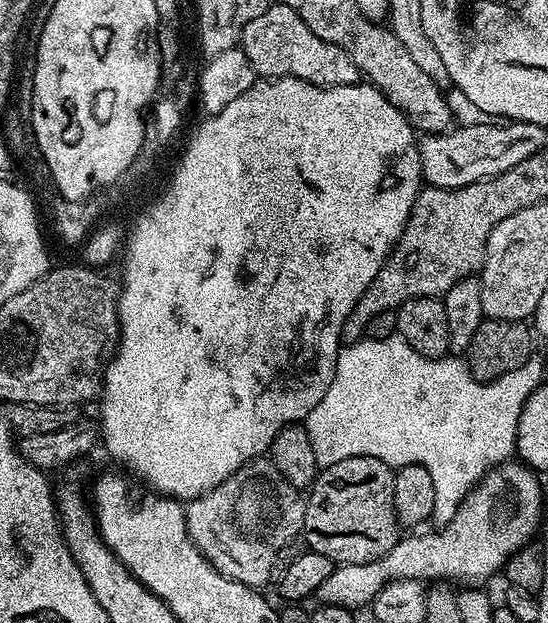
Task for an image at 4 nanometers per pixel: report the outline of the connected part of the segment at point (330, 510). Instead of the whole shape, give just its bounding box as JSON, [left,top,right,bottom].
[301,457,401,566]

